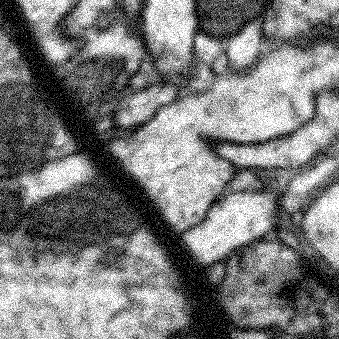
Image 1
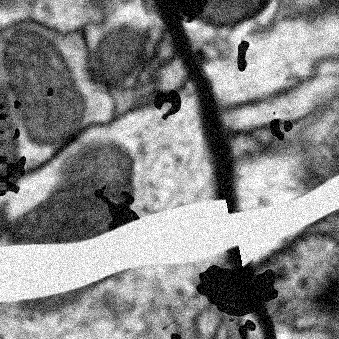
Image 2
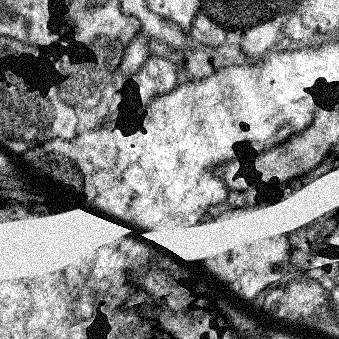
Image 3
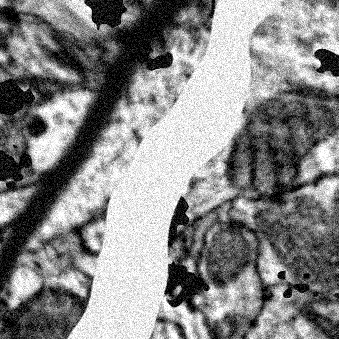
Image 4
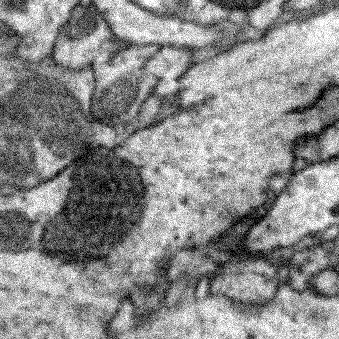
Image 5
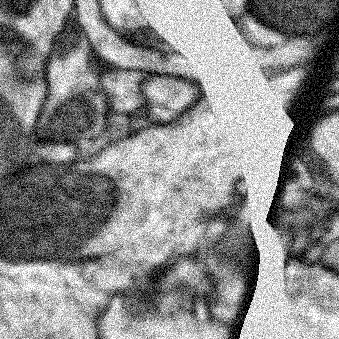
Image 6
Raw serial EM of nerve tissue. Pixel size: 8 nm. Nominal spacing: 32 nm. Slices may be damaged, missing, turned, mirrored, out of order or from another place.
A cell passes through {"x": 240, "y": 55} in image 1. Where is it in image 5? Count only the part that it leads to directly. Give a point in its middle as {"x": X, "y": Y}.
{"x": 263, "y": 18}

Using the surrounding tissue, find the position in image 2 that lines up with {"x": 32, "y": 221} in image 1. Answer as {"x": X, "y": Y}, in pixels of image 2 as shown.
{"x": 13, "y": 233}

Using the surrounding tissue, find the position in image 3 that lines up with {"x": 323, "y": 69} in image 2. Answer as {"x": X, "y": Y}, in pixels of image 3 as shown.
{"x": 316, "y": 117}

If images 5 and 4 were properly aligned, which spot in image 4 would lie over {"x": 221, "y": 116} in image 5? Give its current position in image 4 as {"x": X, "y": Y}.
{"x": 84, "y": 190}

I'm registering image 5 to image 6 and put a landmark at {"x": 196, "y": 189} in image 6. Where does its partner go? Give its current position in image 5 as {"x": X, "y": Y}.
{"x": 224, "y": 185}

